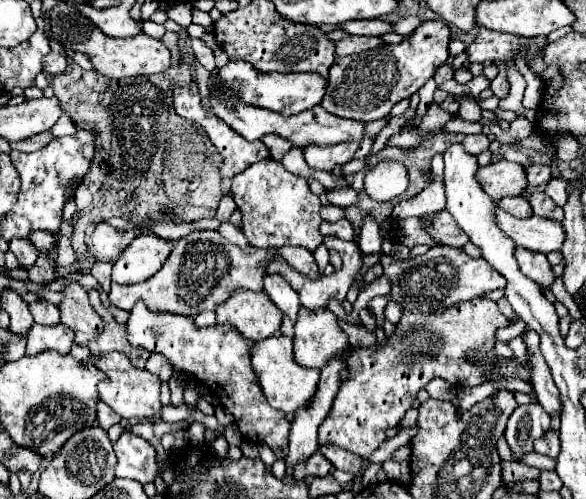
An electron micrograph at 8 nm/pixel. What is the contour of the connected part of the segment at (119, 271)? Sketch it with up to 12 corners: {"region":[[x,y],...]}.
{"region":[[138,235],[114,263],[114,283],[142,283],[168,259],[172,241]]}

